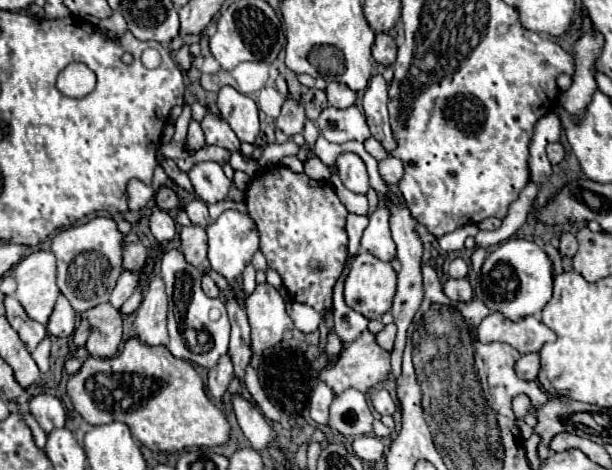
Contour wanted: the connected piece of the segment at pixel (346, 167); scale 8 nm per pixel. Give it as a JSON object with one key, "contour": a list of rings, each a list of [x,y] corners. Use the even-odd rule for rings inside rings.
{"contour":[[[353,152],[341,154],[337,158],[337,170],[339,170],[339,178],[347,190],[351,190],[353,194],[367,194],[369,176],[367,176],[363,160],[357,154],[353,154]]]}

